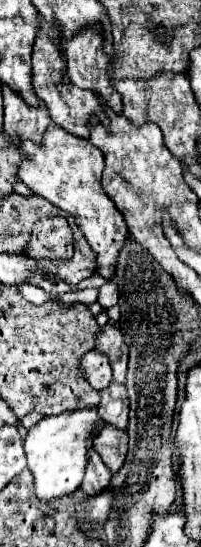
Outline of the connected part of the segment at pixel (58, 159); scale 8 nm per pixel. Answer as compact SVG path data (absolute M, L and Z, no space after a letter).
M51 122L49 130L45 130L41 144L17 142L17 148L25 154L17 168L19 180L27 184L35 194L41 194L51 204L75 218L83 236L97 252L97 272L103 278L111 278L115 274L117 252L127 240L127 226L113 200L101 188L103 152L91 146L87 140L61 130L61 126L55 122Z

